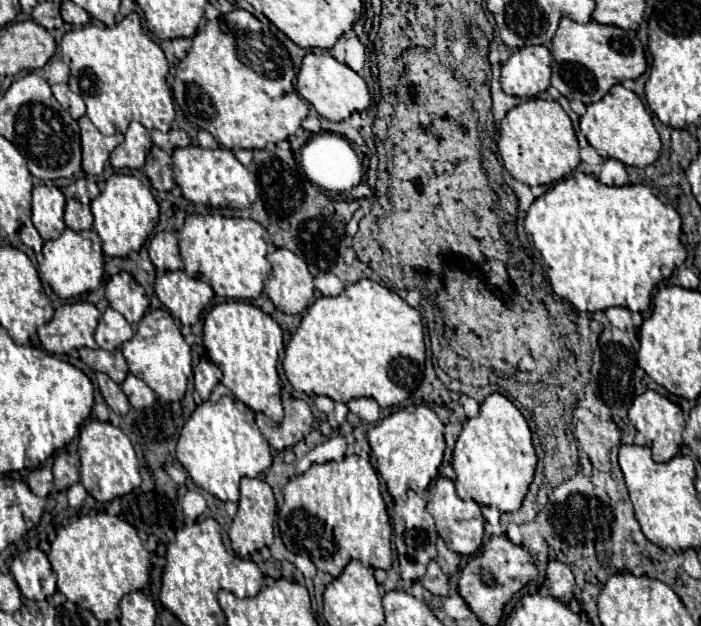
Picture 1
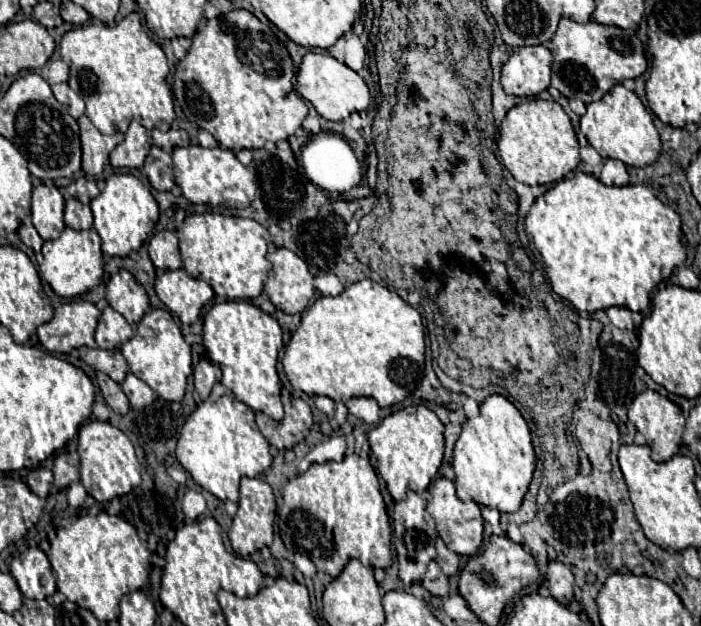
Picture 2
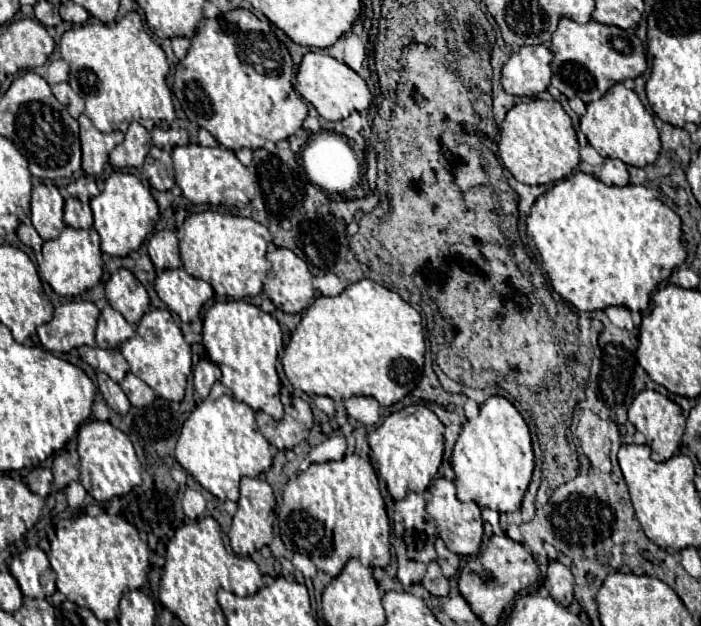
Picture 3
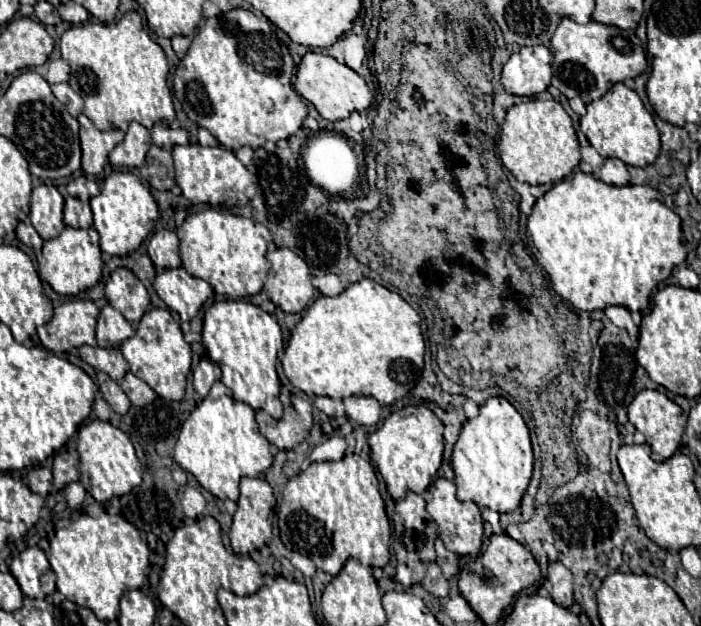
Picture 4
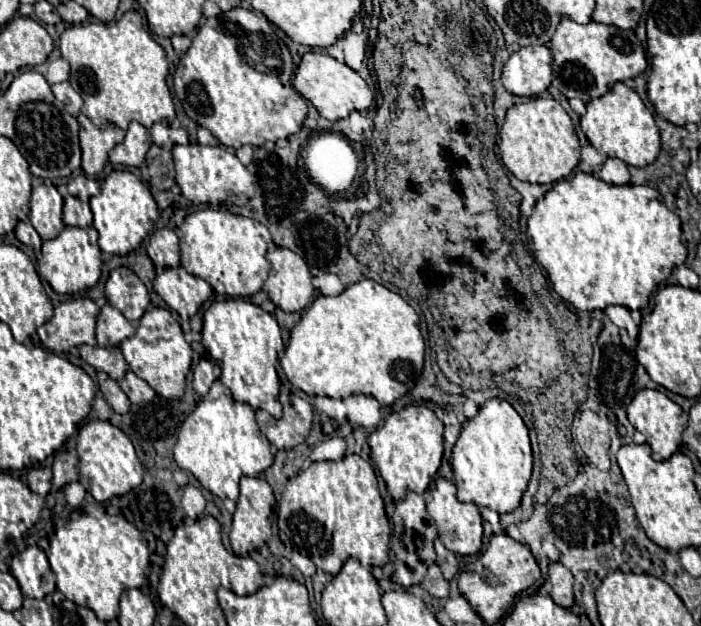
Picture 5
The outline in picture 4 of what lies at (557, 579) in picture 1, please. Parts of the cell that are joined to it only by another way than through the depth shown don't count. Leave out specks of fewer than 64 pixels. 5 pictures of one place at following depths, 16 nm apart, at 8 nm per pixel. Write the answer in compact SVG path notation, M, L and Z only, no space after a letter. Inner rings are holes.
M552 562L548 566L548 582L552 586L550 596L556 600L556 604L570 608L574 602L574 594L572 594L572 586L574 586L574 576L572 572L560 564L560 562Z

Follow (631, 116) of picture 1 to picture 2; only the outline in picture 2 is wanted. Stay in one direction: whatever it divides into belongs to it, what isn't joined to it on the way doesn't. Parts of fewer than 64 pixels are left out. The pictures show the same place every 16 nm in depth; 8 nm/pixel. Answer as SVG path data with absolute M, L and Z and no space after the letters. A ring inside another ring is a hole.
M622 84L612 86L604 94L604 98L600 98L598 102L588 104L588 112L580 118L580 130L602 158L618 158L628 166L644 168L644 166L652 164L658 158L658 152L660 152L660 136L658 136L658 130L656 130L656 126L652 122L652 114L644 108L642 100L632 90L624 88Z

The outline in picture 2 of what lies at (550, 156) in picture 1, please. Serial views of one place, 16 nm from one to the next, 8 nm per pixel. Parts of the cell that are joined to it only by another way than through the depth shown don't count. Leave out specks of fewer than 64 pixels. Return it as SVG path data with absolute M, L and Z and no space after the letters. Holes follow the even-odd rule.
M534 98L508 110L500 126L498 154L508 172L522 184L550 184L562 180L580 164L578 140L568 114L558 102Z

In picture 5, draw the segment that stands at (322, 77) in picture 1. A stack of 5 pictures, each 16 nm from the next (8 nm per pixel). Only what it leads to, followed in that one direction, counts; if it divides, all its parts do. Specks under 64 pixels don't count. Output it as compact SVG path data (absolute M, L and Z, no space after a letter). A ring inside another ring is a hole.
M306 52L302 56L302 62L296 68L294 74L294 88L314 104L314 108L320 112L322 118L326 120L340 120L340 118L348 118L348 114L352 110L366 110L372 104L372 92L368 88L368 84L364 82L362 76L358 76L352 68L348 68L346 64L338 62L336 58L332 58L330 54L324 52Z

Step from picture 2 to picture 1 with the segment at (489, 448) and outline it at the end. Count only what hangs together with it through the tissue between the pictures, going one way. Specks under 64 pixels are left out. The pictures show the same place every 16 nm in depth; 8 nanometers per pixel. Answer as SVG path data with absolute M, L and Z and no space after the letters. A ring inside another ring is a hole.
M490 394L480 404L480 414L462 424L454 446L452 468L456 472L456 492L462 500L514 512L520 508L536 468L532 432L520 410L502 394Z

